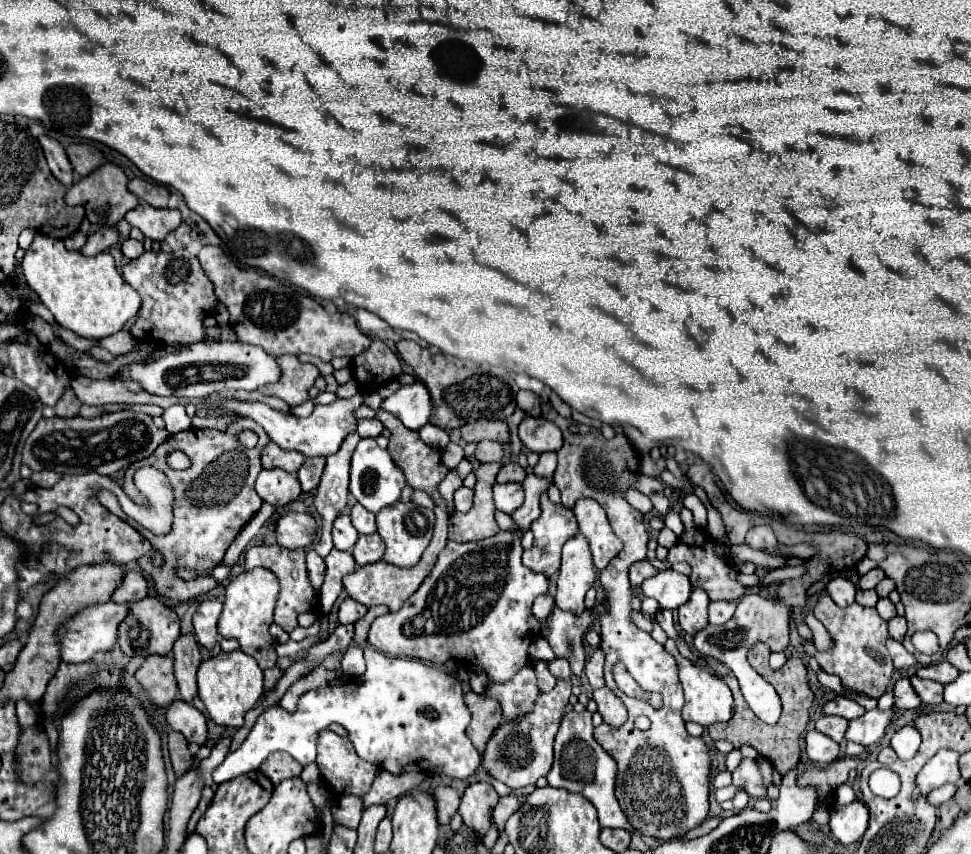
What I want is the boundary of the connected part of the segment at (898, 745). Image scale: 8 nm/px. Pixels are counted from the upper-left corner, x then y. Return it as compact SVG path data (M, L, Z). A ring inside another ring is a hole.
M907 724L907 726L903 726L901 730L897 730L897 732L893 734L893 738L891 738L889 744L891 744L891 748L897 752L899 758L907 760L907 758L911 758L911 756L915 754L915 750L919 748L919 732L915 730L913 724Z

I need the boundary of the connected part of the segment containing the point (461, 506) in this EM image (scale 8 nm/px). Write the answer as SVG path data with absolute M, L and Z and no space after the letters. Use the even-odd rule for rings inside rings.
M461 486L457 492L455 492L455 510L459 510L459 512L467 512L471 506L473 506L473 496L475 496L475 492L473 492L473 488L465 488L465 486Z

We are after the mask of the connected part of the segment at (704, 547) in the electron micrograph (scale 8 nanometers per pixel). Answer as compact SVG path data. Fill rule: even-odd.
M681 508L681 520L685 524L685 534L678 537L677 544L669 550L669 556L667 556L667 562L669 564L675 564L675 562L687 562L693 572L691 572L691 586L693 588L701 588L707 592L707 596L711 600L735 600L735 598L741 598L745 594L745 586L741 586L735 576L737 572L733 572L729 566L731 566L731 560L729 558L719 558L715 554L715 540L708 538L706 532L703 529L695 528L693 524L693 516L687 508Z

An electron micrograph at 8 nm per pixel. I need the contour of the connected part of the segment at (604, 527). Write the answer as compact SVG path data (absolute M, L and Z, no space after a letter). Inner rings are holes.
M581 498L573 506L579 532L587 538L597 570L603 570L623 548L623 542L613 534L605 510L593 498Z

